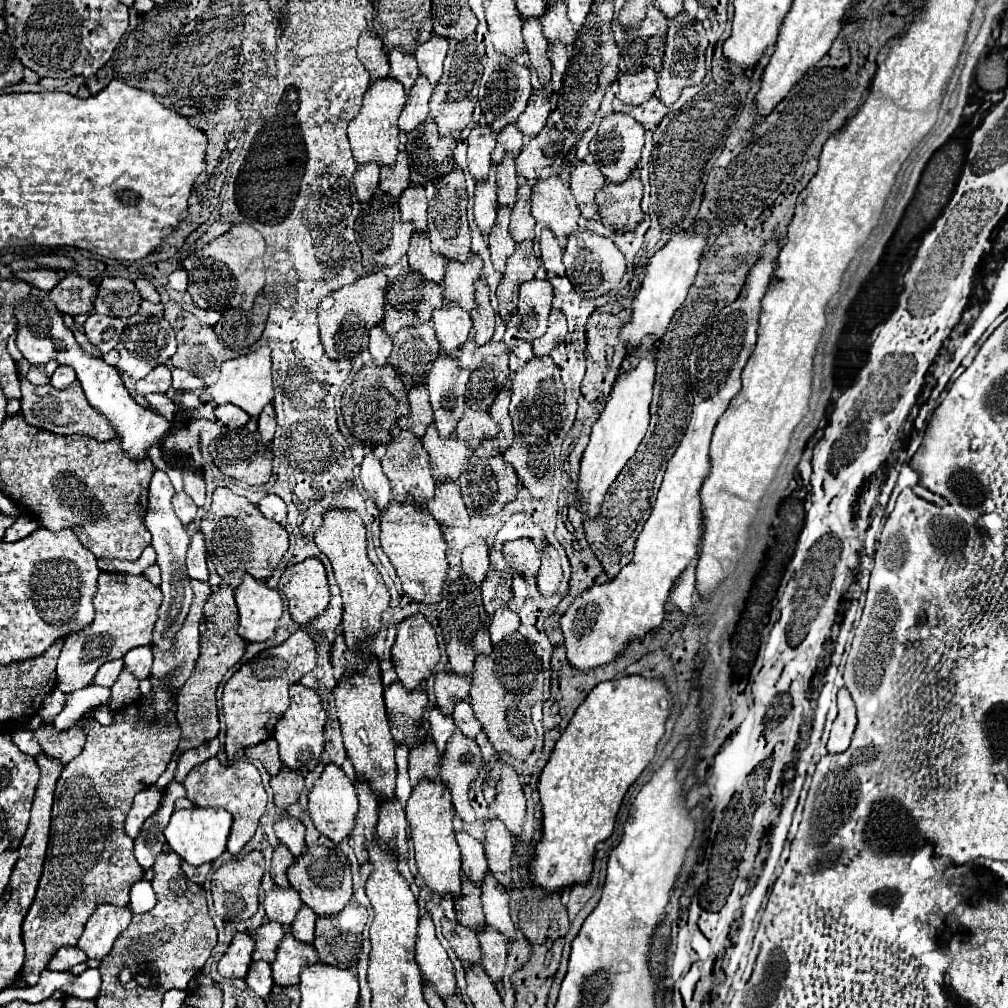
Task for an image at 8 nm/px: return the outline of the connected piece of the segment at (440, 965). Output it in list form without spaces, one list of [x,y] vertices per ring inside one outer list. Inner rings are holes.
[[[428,913],[420,917],[418,941],[416,941],[416,963],[422,969],[424,981],[440,995],[442,1001],[456,995],[456,977],[452,961],[446,955],[446,949],[440,945],[434,923]]]

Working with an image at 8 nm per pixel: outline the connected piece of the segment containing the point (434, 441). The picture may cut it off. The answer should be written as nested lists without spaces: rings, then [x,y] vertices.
[[[428,427],[422,445],[430,455],[432,477],[436,481],[456,481],[462,475],[468,463],[468,449],[456,437],[440,439],[436,427]]]

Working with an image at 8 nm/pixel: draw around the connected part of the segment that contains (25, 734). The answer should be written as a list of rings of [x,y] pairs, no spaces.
[[[18,729],[18,731],[14,731],[10,737],[12,737],[12,741],[18,745],[18,749],[20,749],[22,753],[26,753],[26,755],[32,755],[32,757],[34,757],[36,753],[42,751],[42,747],[36,743],[32,731]]]

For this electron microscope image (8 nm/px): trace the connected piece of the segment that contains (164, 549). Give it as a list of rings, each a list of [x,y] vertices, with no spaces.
[[[156,469],[152,473],[150,485],[148,485],[148,507],[144,517],[144,525],[152,535],[152,547],[156,549],[156,555],[158,555],[156,563],[162,569],[160,589],[164,593],[164,599],[162,599],[162,605],[158,609],[158,619],[154,623],[152,643],[150,643],[152,649],[156,647],[160,651],[170,651],[174,647],[174,639],[176,639],[178,631],[184,625],[184,619],[188,615],[188,607],[190,607],[190,601],[192,601],[190,577],[186,575],[186,563],[184,563],[186,549],[188,549],[188,543],[190,543],[190,535],[188,535],[186,527],[180,523],[180,519],[174,515],[172,503],[170,503],[172,495],[174,495],[174,487],[172,487],[168,475],[164,471]]]

